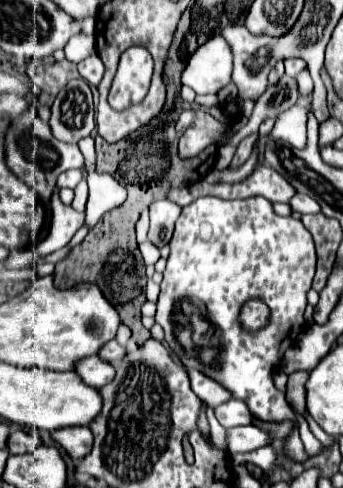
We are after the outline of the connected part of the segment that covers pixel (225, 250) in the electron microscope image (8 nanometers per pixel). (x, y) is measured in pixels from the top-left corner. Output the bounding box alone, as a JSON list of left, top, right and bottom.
[156,195,316,463]

